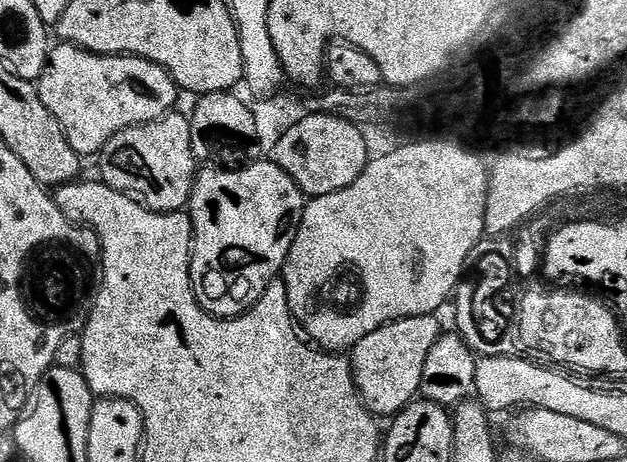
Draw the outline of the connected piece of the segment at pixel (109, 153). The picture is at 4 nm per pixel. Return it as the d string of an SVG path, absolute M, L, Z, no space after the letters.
M176 112L111 136L111 140L101 149L99 161L100 181L136 198L142 206L157 214L176 214L188 207L199 169L199 155L191 144L191 124L188 117Z

